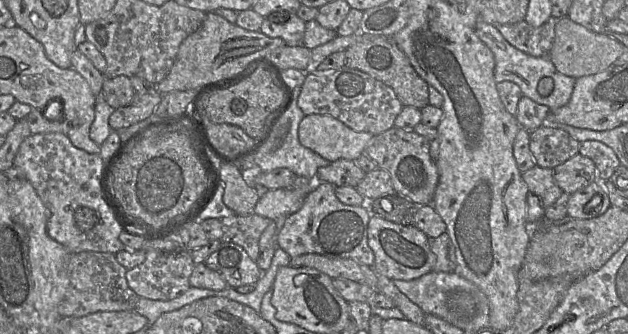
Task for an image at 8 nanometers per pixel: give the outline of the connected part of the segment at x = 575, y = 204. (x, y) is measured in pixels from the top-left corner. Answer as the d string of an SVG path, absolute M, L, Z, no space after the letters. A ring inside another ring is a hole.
M599 179L590 183L586 187L575 191L570 195L565 195L567 206L567 218L575 219L589 219L603 214L610 206L610 200L608 194L599 185ZM599 194L602 197L602 203L597 207L590 216L589 213L585 213L584 206L595 195Z

